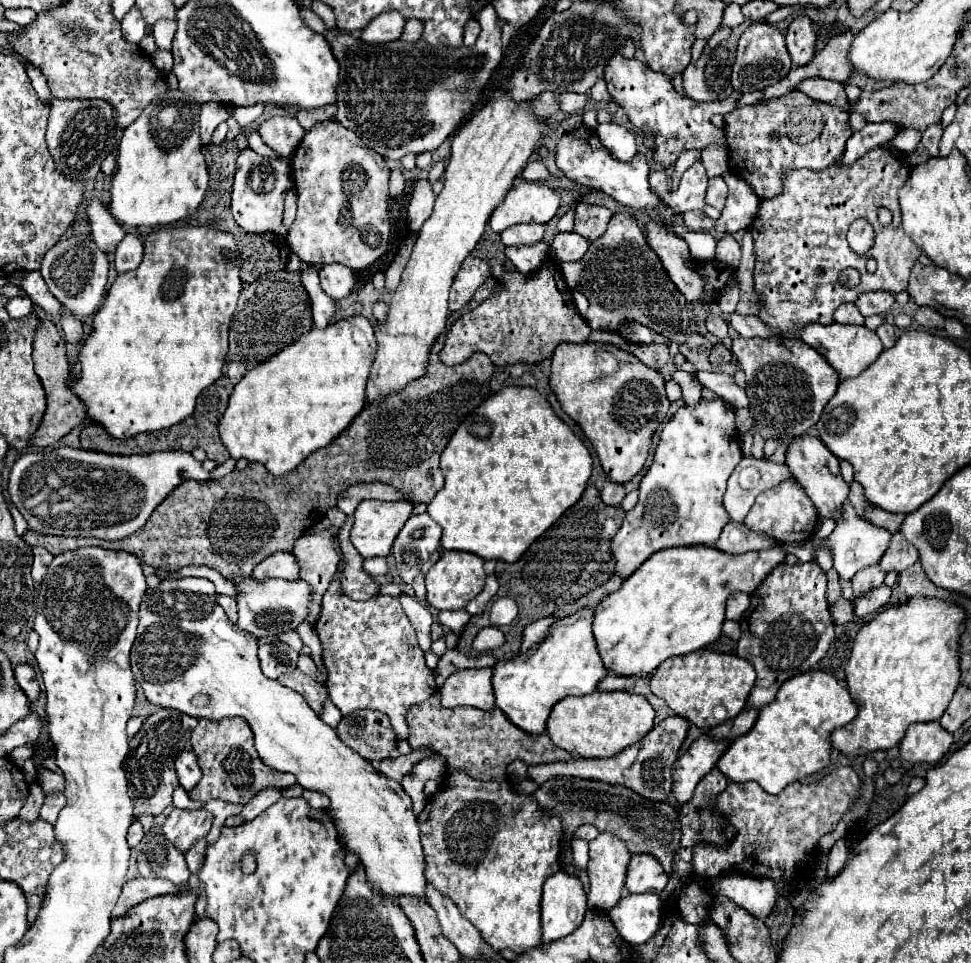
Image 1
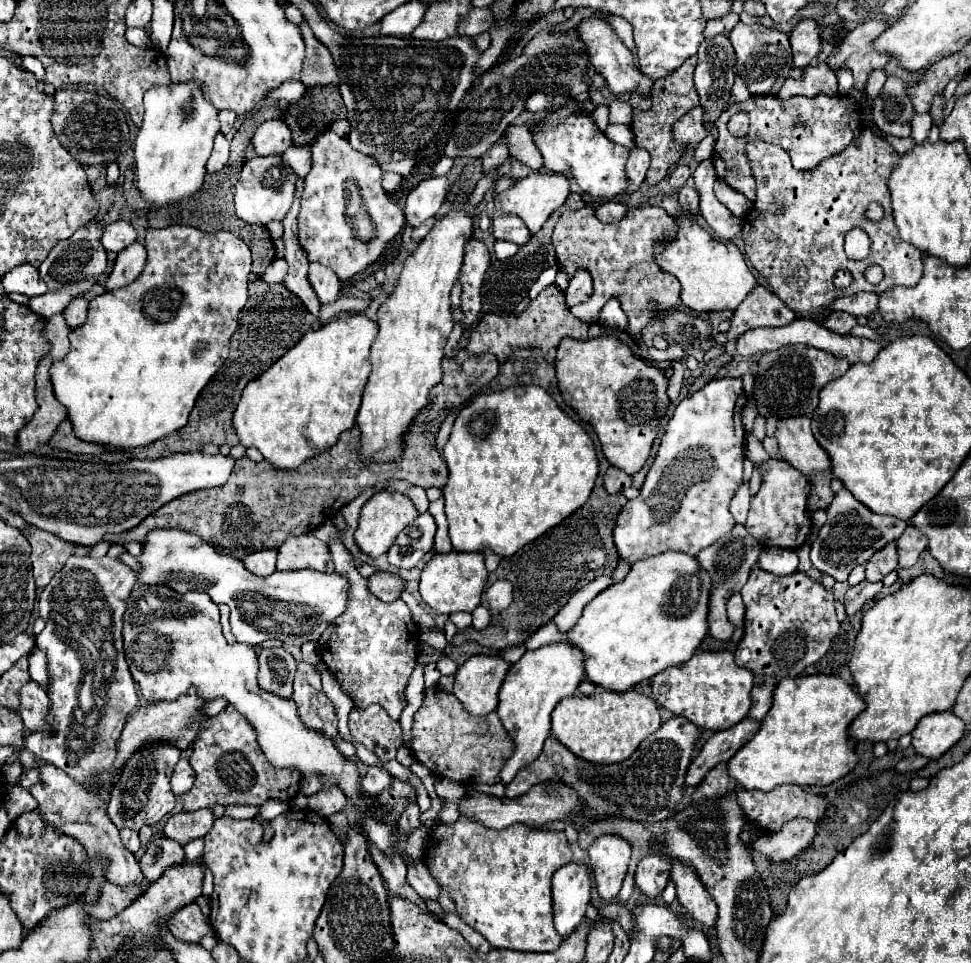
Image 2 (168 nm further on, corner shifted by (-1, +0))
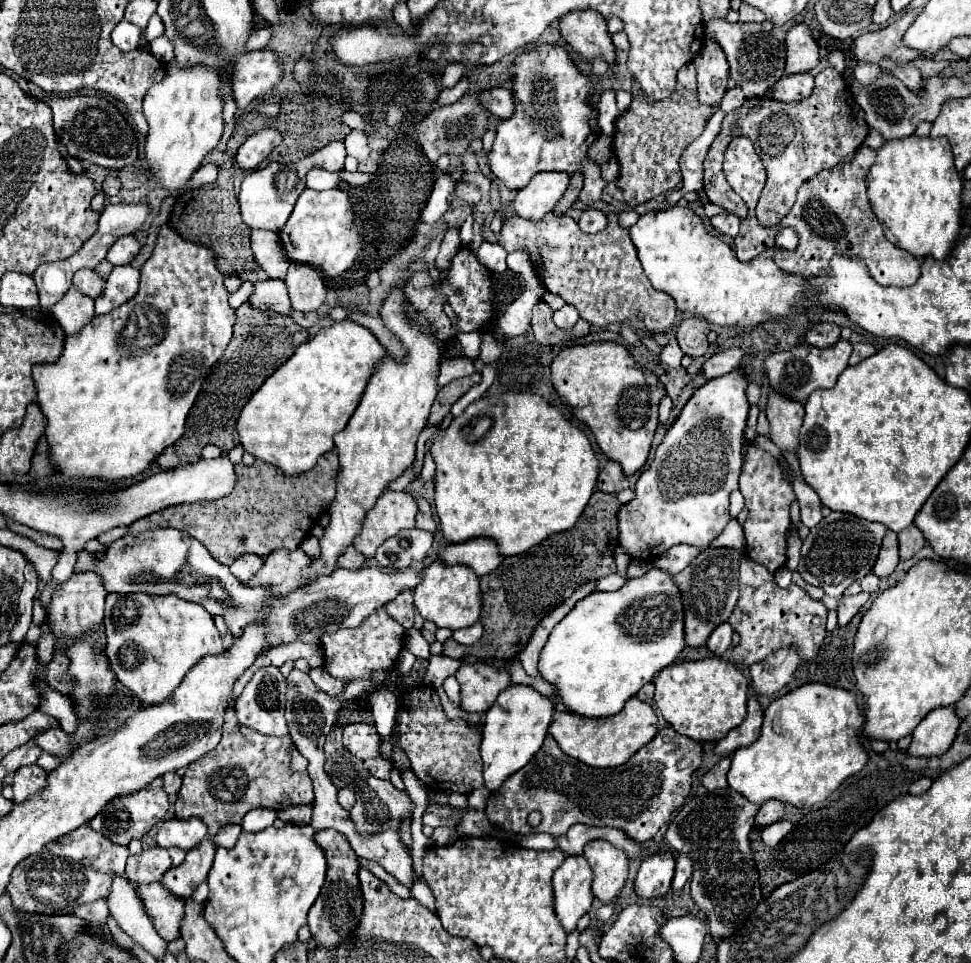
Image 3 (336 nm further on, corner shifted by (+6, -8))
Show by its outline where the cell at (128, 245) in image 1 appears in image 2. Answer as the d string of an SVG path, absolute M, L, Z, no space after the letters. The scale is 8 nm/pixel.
M138 241L132 247L120 251L112 273L106 279L106 291L114 291L118 287L126 287L132 281L136 281L144 271L144 263L146 263L146 249Z

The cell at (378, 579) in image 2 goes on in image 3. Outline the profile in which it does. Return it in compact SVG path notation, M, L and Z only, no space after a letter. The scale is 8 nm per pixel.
M401 591L397 599L391 599L383 607L393 619L397 619L405 629L413 627L413 591Z

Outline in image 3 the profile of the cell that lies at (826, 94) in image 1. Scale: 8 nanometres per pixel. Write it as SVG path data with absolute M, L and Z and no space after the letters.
M799 73L799 75L787 75L781 77L773 85L773 99L777 101L801 101L807 99L813 91L813 75L811 73Z

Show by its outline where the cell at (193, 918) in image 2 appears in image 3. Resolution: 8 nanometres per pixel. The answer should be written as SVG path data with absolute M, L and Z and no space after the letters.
M161 883L137 885L137 891L143 899L147 915L151 917L157 933L165 941L175 941L181 937L181 919L185 913L185 903L181 899L173 899L169 891L161 887Z

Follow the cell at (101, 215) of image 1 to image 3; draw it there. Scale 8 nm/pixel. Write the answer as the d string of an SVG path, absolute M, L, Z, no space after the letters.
M123 235L119 237L107 251L107 261L113 265L127 265L137 253L141 245L133 235Z

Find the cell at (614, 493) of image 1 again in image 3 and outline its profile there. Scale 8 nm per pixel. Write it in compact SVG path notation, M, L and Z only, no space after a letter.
M609 461L603 471L599 473L599 479L597 479L597 489L603 491L603 493L619 493L623 489L629 487L629 481L627 477L623 475L621 467L615 463L615 461Z

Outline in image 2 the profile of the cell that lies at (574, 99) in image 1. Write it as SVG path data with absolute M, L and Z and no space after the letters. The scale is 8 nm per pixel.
M532 93L526 99L526 111L530 113L544 113L550 109L550 97L544 93Z

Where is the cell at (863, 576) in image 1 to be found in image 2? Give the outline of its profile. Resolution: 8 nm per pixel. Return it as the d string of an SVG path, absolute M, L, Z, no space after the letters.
M890 541L866 563L866 579L882 581L882 577L886 577L896 567L898 567L898 547L896 547L896 541Z

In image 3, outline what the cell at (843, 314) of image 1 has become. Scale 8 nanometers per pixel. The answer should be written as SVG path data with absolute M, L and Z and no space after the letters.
M815 323L807 335L805 341L813 347L831 347L833 343L837 343L841 337L841 327L835 323Z

